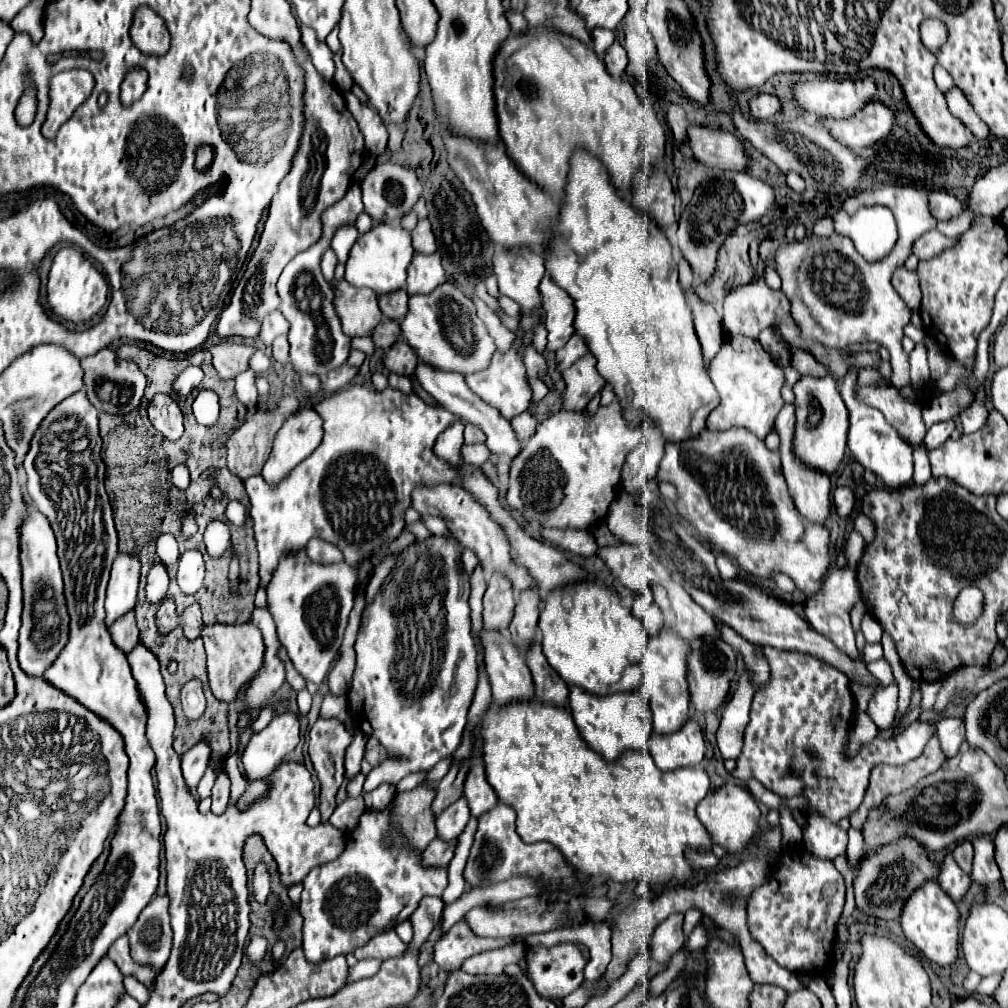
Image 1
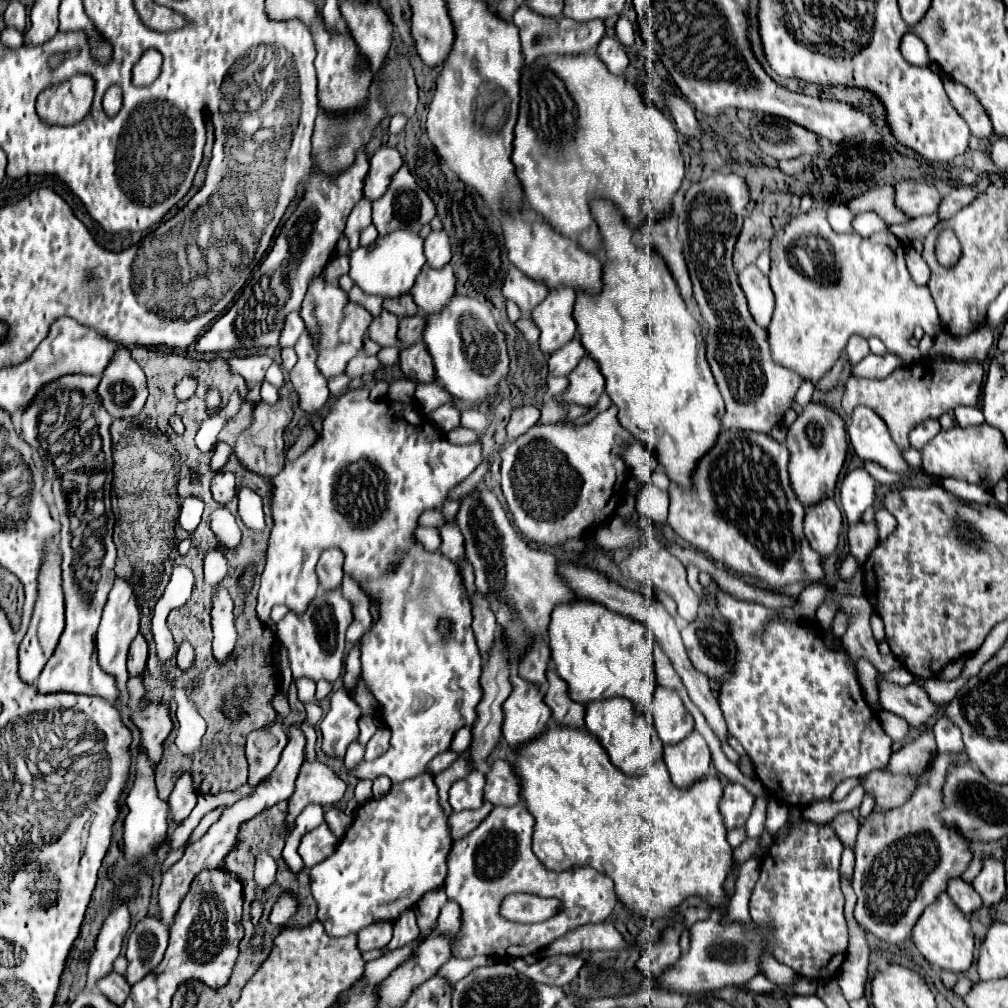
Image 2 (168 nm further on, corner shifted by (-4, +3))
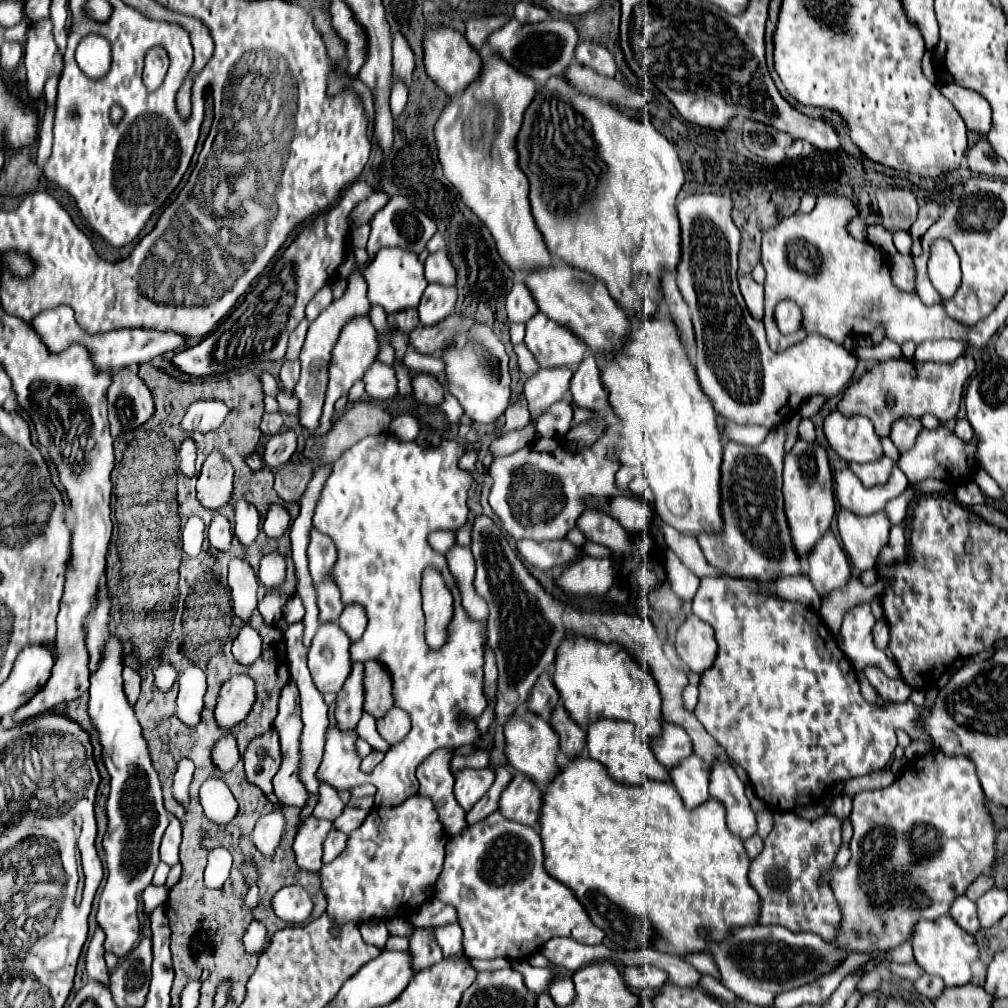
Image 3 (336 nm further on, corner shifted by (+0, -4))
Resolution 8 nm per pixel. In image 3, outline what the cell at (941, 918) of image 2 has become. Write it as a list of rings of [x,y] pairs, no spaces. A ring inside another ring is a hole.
[[[950,915],[938,917],[936,921],[920,921],[912,935],[914,959],[918,967],[928,975],[938,975],[946,985],[966,985],[972,979],[972,963],[980,957],[974,935],[964,933]]]

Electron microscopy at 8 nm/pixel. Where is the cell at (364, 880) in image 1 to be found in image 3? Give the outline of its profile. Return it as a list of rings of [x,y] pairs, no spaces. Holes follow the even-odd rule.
[[[414,795],[396,807],[372,809],[366,821],[350,833],[348,849],[320,871],[328,913],[338,923],[352,921],[356,925],[368,919],[412,915],[434,895],[446,841],[448,835],[428,797]]]

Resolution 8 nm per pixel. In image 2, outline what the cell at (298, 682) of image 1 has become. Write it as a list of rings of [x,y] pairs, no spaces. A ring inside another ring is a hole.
[[[304,703],[306,710],[306,716],[309,720],[309,723],[312,726],[315,726],[322,717],[323,711],[321,707],[315,703]]]

